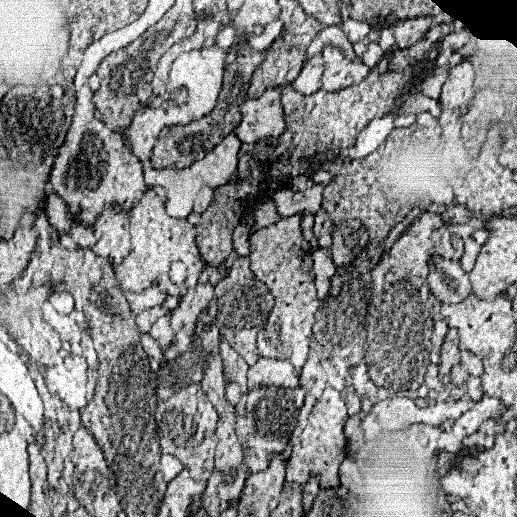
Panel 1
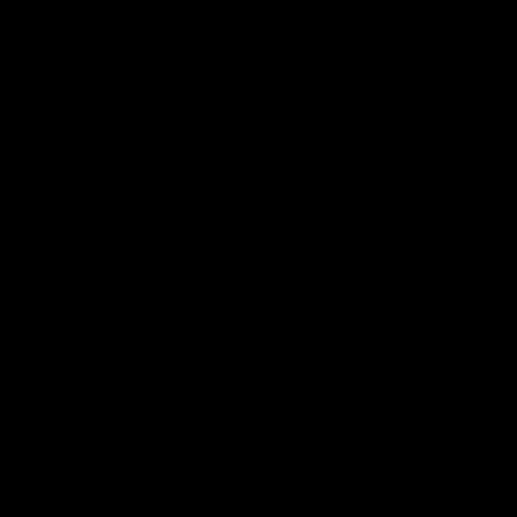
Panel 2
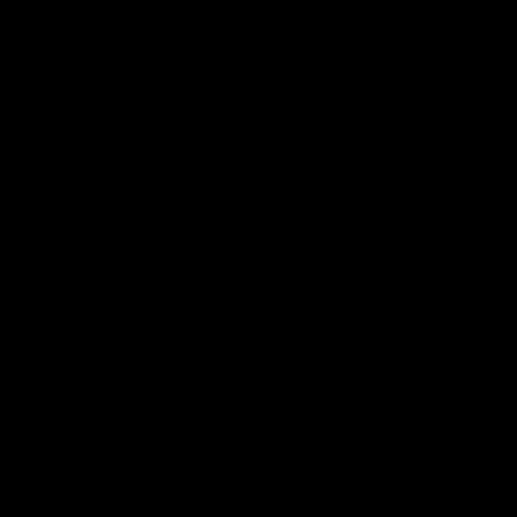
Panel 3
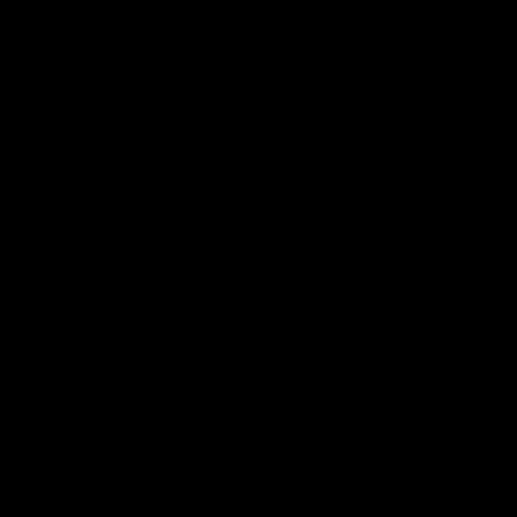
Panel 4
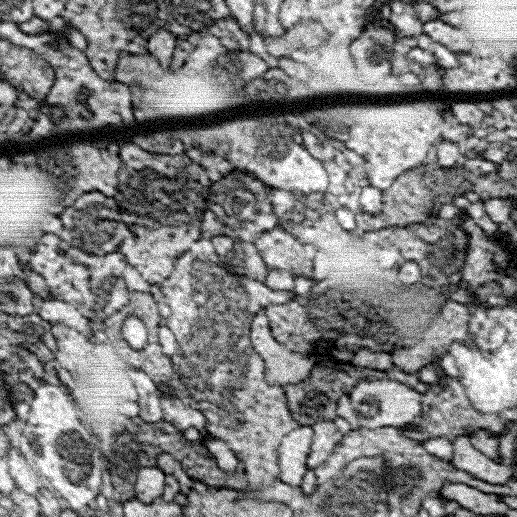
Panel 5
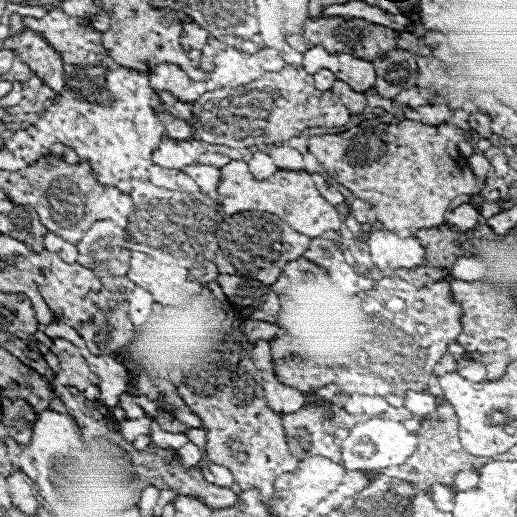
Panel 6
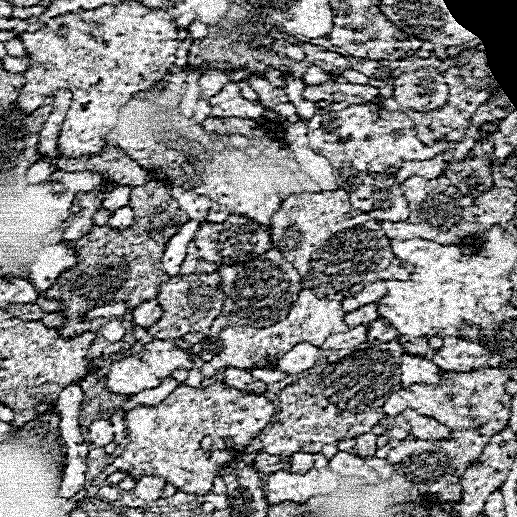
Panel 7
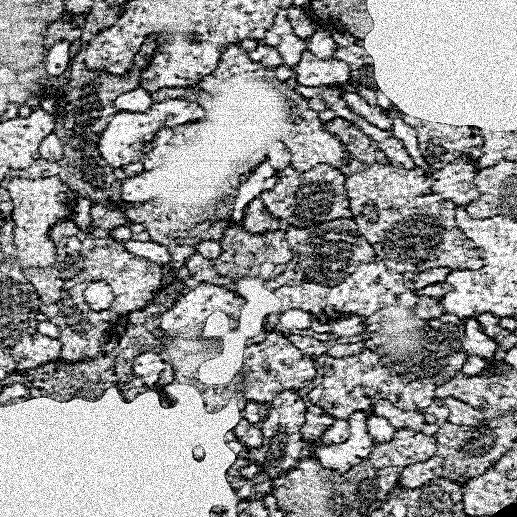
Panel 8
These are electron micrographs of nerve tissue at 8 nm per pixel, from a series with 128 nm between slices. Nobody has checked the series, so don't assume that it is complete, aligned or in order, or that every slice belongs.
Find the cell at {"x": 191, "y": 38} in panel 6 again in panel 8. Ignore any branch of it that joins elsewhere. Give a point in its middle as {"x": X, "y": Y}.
{"x": 460, "y": 412}

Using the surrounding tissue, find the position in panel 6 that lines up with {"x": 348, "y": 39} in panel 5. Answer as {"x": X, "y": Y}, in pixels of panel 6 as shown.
{"x": 371, "y": 47}

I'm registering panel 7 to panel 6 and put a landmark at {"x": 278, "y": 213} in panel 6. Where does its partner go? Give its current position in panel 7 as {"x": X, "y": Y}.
{"x": 262, "y": 329}

